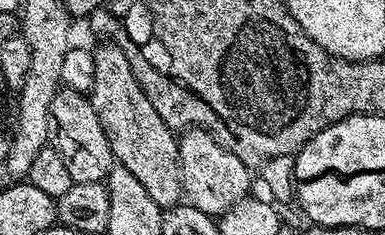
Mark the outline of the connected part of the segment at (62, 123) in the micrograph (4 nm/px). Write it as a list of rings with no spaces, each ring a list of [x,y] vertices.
[[[61,88],[52,104],[54,118],[54,147],[64,157],[66,171],[70,171],[73,183],[94,183],[104,181],[114,166],[112,148],[106,139],[106,131],[102,131],[102,123],[98,123],[98,115],[94,111],[91,100],[84,97],[76,89]]]

